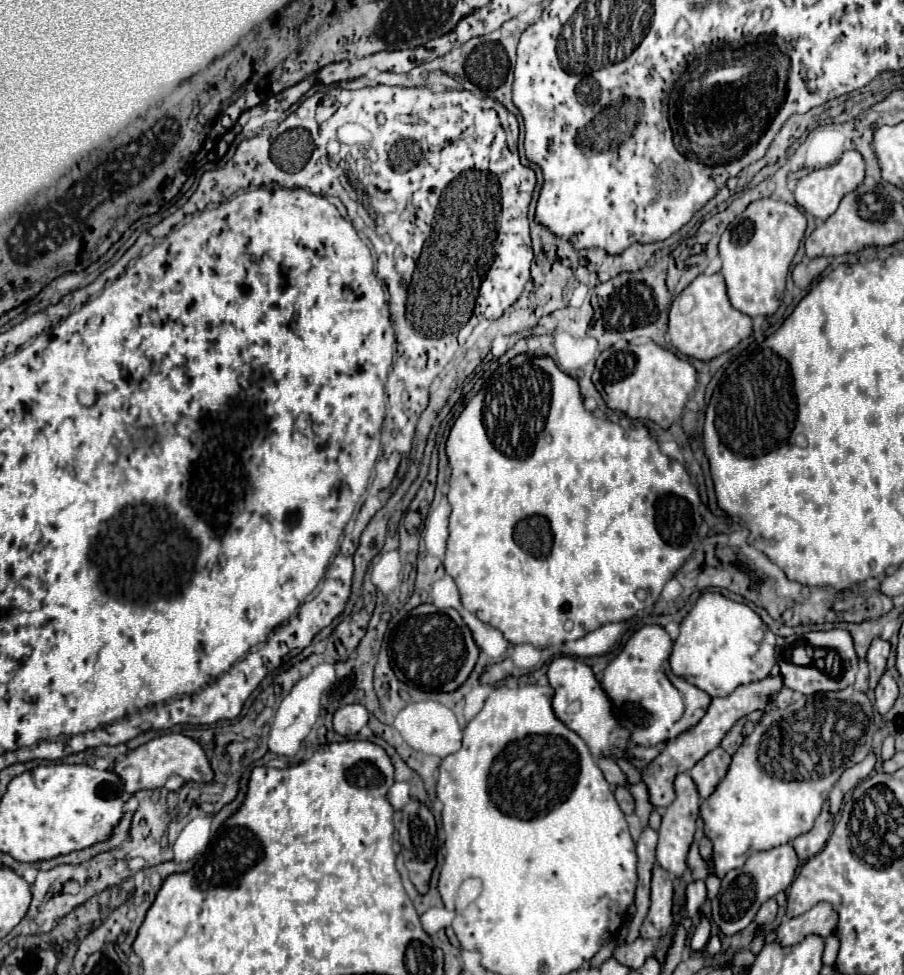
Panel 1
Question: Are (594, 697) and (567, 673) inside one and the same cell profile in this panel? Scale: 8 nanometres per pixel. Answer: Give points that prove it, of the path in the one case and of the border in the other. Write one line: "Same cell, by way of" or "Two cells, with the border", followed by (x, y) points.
Same cell, by way of (593, 698)

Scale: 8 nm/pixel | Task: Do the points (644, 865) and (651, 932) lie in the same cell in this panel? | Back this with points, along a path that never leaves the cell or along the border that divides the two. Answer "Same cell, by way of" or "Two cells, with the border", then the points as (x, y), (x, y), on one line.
Two cells, with the border (640, 936), (640, 928), (642, 927), (644, 918), (647, 916), (650, 907), (652, 872), (656, 864)

